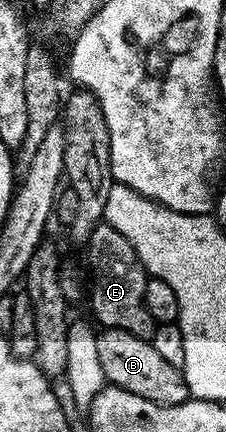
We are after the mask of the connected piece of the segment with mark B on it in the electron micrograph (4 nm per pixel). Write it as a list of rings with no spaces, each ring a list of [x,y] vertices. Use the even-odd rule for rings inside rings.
[[[102,328],[96,338],[96,350],[107,385],[128,390],[128,394],[148,398],[148,402],[157,404],[182,404],[191,399],[185,371],[169,364],[151,341],[136,338],[136,334],[128,334],[128,330]]]

